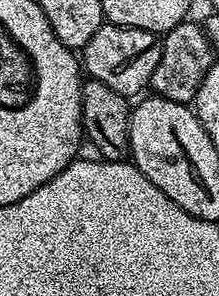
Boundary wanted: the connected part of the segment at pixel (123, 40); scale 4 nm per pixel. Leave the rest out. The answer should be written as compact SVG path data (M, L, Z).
M103 23L95 35L80 50L79 57L83 62L83 69L92 80L107 83L111 91L120 93L126 99L133 96L142 88L148 86L155 66L159 63L161 41L158 34L148 33L142 29L128 29L122 25Z

